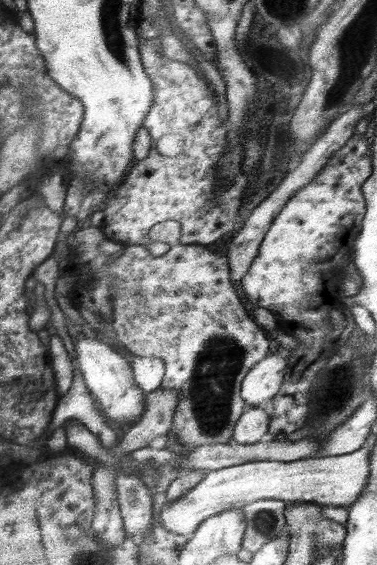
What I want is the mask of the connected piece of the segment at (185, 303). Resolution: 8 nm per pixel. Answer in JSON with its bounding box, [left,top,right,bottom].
[109,220,273,450]

